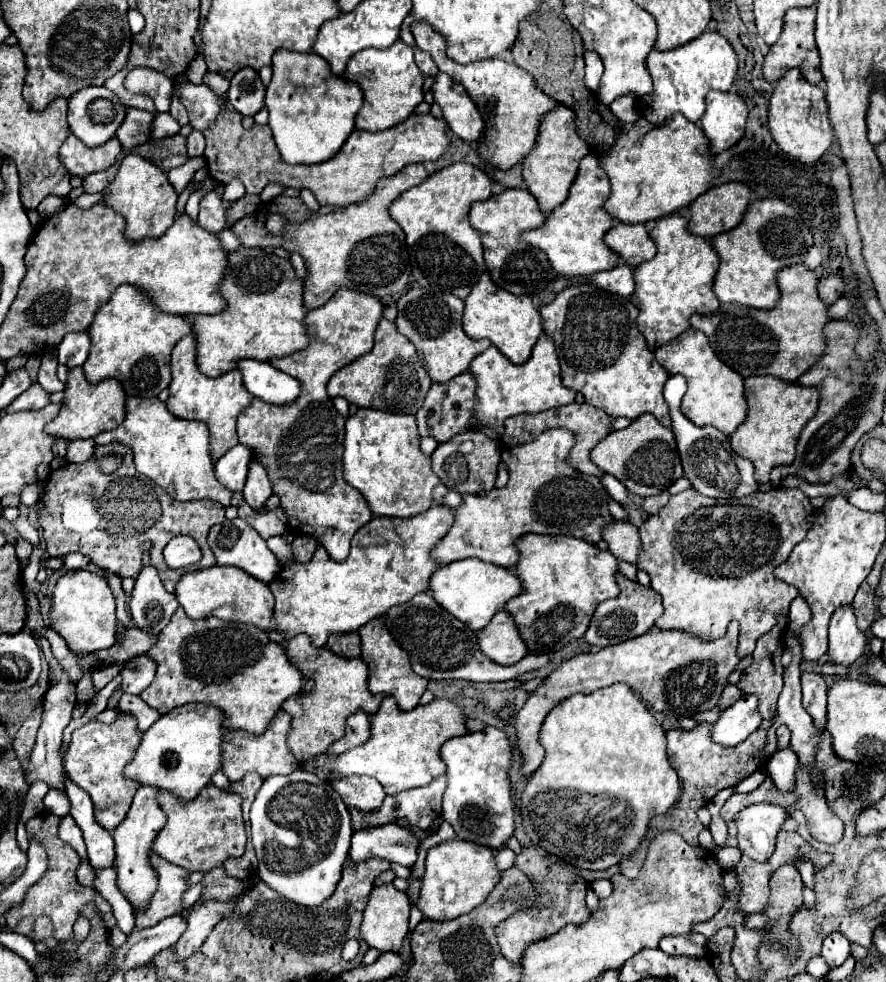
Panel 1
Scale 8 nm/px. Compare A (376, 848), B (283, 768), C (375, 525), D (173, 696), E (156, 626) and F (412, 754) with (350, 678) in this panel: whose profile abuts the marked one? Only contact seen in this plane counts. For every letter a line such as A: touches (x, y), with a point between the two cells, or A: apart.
A: apart
B: touches (287, 736)
C: touches (309, 638)
D: touches (293, 663)
E: apart
F: touches (312, 759)

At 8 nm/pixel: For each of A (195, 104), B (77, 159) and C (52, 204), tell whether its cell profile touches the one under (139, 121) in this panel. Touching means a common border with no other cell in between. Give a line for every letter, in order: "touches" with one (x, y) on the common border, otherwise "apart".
A: apart
B: touches (119, 142)
C: apart

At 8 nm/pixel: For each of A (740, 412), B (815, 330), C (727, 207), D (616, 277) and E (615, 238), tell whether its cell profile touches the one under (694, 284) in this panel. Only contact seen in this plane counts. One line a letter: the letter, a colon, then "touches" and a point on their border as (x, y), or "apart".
A: touches (672, 338)
B: touches (702, 314)
C: touches (696, 234)
D: touches (635, 282)
E: touches (655, 251)

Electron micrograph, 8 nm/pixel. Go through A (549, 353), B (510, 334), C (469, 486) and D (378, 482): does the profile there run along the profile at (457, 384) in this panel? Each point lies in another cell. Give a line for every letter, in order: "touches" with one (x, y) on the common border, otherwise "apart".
A: touches (474, 394)
B: apart
C: touches (452, 436)
D: touches (417, 427)

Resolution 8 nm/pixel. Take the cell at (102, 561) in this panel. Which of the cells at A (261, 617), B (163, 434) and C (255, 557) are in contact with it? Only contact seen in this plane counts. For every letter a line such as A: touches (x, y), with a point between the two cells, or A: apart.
A: touches (191, 571)
B: touches (156, 482)
C: touches (207, 541)

